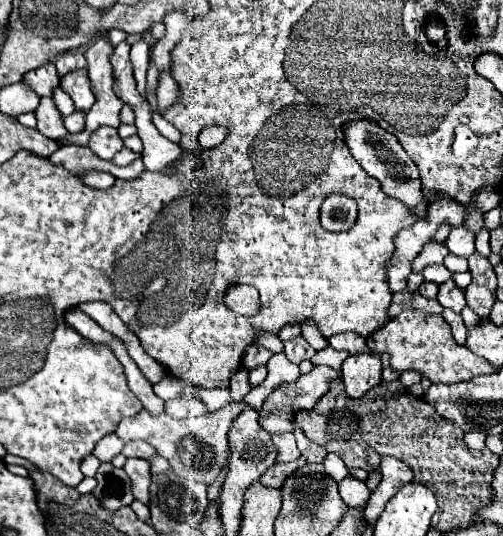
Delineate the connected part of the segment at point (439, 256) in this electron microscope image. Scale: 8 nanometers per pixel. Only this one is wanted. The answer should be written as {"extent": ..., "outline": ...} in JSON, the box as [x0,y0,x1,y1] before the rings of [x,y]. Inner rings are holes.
{"extent":[413,243,447,273],"outline":[[[429,243],[413,261],[413,273],[421,273],[427,265],[441,265],[447,257],[447,247],[443,243]]]}

